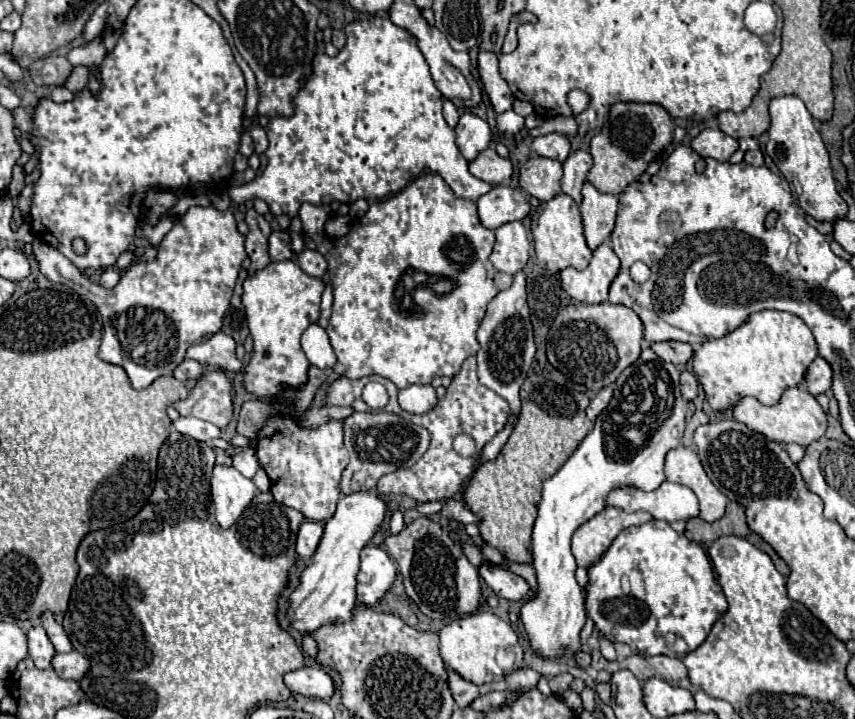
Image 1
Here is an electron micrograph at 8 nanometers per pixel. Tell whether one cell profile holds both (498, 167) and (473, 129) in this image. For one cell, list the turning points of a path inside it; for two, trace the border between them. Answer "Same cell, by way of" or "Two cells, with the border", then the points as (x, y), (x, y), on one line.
Two cells, with the border (468, 162), (475, 159), (481, 151), (484, 151), (492, 144)

